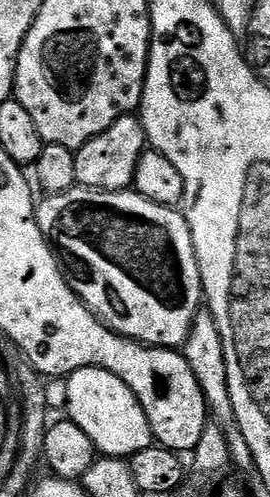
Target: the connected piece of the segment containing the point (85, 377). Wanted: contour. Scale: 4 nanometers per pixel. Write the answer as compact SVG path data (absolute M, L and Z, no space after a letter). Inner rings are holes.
M86 367L68 374L66 384L64 397L68 400L67 420L90 435L90 443L94 443L97 454L130 459L138 451L153 445L152 428L146 419L146 411L142 403L138 403L134 391L130 391L126 383L118 379L118 375L98 367ZM96 421L104 421L104 429L97 431Z

